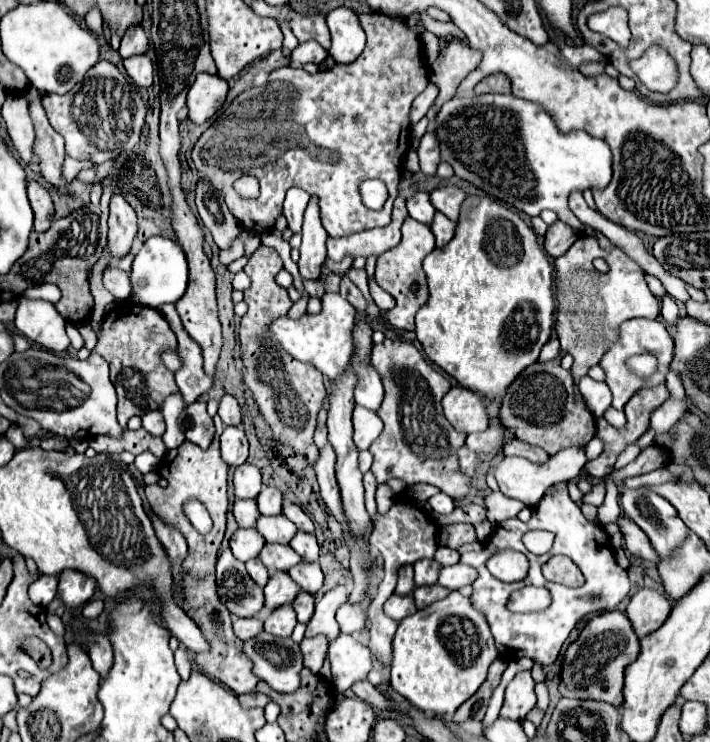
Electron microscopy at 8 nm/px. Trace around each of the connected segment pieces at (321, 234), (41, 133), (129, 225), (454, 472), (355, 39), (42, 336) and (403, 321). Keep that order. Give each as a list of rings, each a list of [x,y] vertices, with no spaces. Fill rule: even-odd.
[[[312,197],[304,213],[304,225],[302,225],[302,245],[300,245],[300,261],[298,261],[302,279],[320,277],[320,267],[326,261],[326,239],[328,233],[324,231],[320,221],[318,199]]]
[[[28,87],[28,91],[24,91],[22,97],[28,101],[30,117],[34,123],[36,137],[34,137],[32,149],[40,157],[40,171],[50,185],[54,185],[62,195],[66,195],[70,191],[70,183],[66,183],[60,175],[60,167],[66,157],[64,139],[48,123],[44,107],[40,103],[40,93],[36,91],[36,87]]]
[[[114,195],[110,201],[108,227],[108,251],[112,261],[118,261],[130,253],[132,239],[138,231],[136,213],[122,195]]]
[[[384,339],[382,343],[376,343],[372,349],[372,365],[376,367],[384,383],[384,401],[378,411],[378,417],[384,423],[384,431],[370,445],[370,453],[374,455],[372,473],[376,477],[376,483],[386,483],[390,477],[402,479],[406,485],[430,483],[430,485],[436,485],[446,495],[450,495],[452,499],[464,499],[472,489],[470,477],[464,477],[458,469],[458,449],[464,445],[466,435],[456,431],[448,423],[440,405],[442,397],[450,389],[450,381],[440,371],[436,371],[432,365],[426,363],[420,351],[412,343],[404,343],[404,341]]]
[[[338,7],[328,13],[326,21],[332,35],[332,47],[328,49],[328,53],[336,63],[348,65],[356,61],[366,45],[366,35],[356,13],[348,7]]]
[[[20,297],[14,325],[24,337],[42,345],[48,351],[60,353],[66,351],[70,345],[64,317],[48,301]]]
[[[408,217],[402,225],[400,247],[382,253],[376,259],[376,283],[396,299],[396,307],[386,313],[388,323],[396,329],[414,331],[414,315],[428,299],[428,285],[426,285],[426,275],[422,271],[422,259],[430,251],[434,251],[434,235],[430,227]]]

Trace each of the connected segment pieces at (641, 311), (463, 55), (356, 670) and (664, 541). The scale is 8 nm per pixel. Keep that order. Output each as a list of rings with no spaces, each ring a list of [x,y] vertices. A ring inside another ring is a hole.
[[[580,235],[576,243],[554,261],[556,271],[556,335],[560,339],[562,351],[570,353],[574,357],[574,365],[570,369],[574,377],[574,395],[576,401],[582,399],[578,391],[578,379],[588,373],[592,365],[598,365],[604,351],[612,347],[616,341],[618,329],[622,321],[634,319],[634,317],[646,317],[656,319],[660,315],[660,301],[656,305],[656,297],[650,293],[642,267],[632,261],[622,249],[614,247],[612,251],[600,249],[598,241],[588,235]],[[596,257],[604,257],[610,265],[608,273],[596,271],[592,261]]]
[[[450,41],[448,47],[440,53],[440,57],[430,67],[430,81],[440,89],[440,95],[434,103],[434,111],[438,111],[446,101],[456,95],[462,79],[480,65],[482,55],[474,51],[468,43]]]
[[[340,633],[338,639],[330,643],[328,657],[330,657],[330,663],[332,663],[332,681],[334,681],[334,685],[336,685],[336,689],[338,689],[340,693],[344,693],[346,689],[350,689],[352,683],[356,683],[356,681],[364,681],[366,675],[368,675],[370,669],[372,669],[370,649],[368,649],[366,645],[362,645],[360,641],[356,641],[352,635],[344,635],[344,633]]]
[[[620,489],[620,507],[626,517],[630,517],[650,539],[654,551],[660,555],[660,559],[670,559],[674,551],[684,543],[688,537],[688,527],[684,521],[676,515],[676,509],[660,495],[656,495],[650,489]]]

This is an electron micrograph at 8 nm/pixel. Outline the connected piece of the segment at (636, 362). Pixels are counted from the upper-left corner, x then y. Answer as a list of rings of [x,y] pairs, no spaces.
[[[632,355],[628,359],[628,367],[634,375],[640,375],[642,379],[648,379],[650,375],[656,373],[656,357],[654,355]]]

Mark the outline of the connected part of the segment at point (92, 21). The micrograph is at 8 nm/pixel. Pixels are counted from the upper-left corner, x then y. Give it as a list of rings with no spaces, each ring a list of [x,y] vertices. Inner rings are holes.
[[[96,9],[86,15],[86,25],[90,27],[90,33],[102,37],[102,33],[104,33],[104,31],[102,31],[102,17],[100,17],[100,13],[98,13]]]

